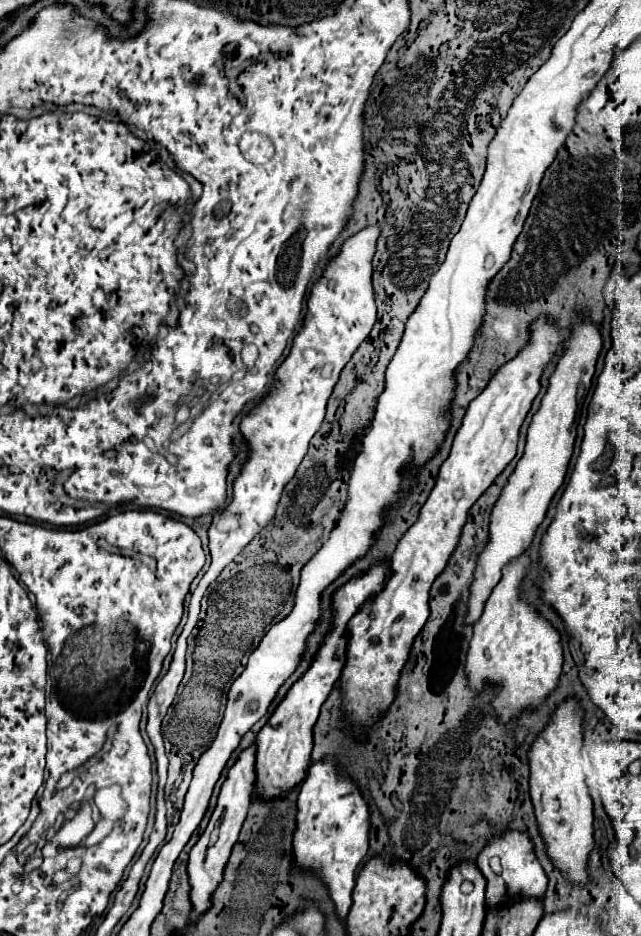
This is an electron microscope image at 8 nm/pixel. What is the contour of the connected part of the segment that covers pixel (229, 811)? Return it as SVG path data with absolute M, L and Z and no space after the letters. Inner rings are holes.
M252 745L240 753L238 761L228 771L228 779L222 785L218 805L210 817L210 823L208 823L206 831L200 835L198 843L190 851L190 859L188 859L190 903L192 903L190 915L200 915L200 911L208 911L208 907L212 905L212 903L208 903L208 899L212 897L212 891L216 891L216 887L222 883L222 875L224 875L228 857L232 853L232 847L238 841L240 827L242 827L246 813L248 813L248 807L252 803L254 781L256 781L256 773L254 773L254 745Z

